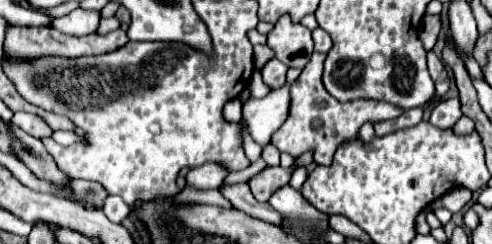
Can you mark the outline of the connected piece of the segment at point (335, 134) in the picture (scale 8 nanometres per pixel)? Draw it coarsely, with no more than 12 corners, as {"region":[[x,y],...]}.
{"region":[[325,53],[291,85],[289,119],[273,135],[281,153],[313,151],[331,165],[363,123],[395,119],[379,101],[341,105],[323,87]]}

